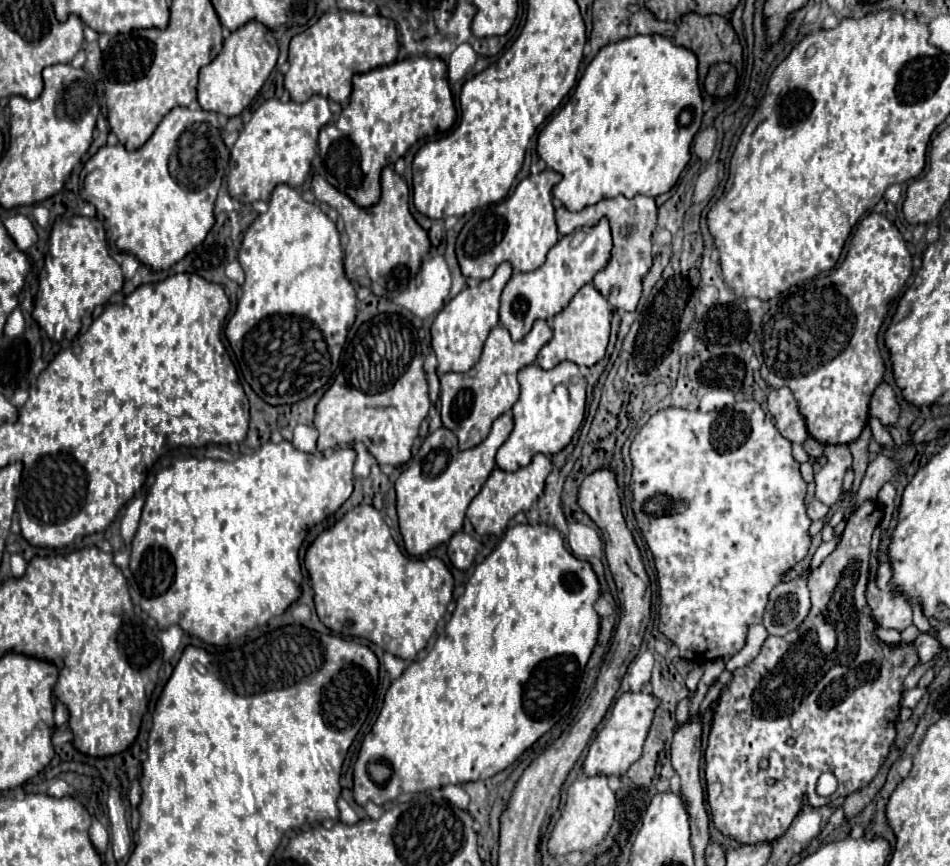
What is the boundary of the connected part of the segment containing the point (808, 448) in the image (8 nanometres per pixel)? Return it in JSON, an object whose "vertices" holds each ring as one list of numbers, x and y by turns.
{"vertices":[[807,438,805,444,803,444,803,448,805,448,805,452,809,454,809,464,815,464,815,462,821,460,821,456,823,456,823,446,821,446,815,438]]}

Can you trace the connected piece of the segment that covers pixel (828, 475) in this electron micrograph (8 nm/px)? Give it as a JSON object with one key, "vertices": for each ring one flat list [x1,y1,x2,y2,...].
{"vertices":[[825,446,825,466,815,474,815,498,833,506,841,498,843,474,851,466,851,452,847,446]]}

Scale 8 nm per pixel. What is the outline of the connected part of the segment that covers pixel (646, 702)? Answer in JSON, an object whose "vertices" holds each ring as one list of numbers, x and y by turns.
{"vertices":[[625,692,623,696,617,698,617,702,613,704,611,716,609,720,603,724,601,732,597,732,595,740,589,746,589,752,583,760,583,772,587,776,623,776,629,766,633,762,637,762,641,758,641,750,643,750,643,742,647,738,655,708,657,708,657,698,651,694,643,694,643,692]]}

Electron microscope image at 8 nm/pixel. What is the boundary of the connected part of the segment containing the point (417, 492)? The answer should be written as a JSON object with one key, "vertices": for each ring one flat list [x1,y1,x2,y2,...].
{"vertices":[[505,412,493,422,489,436,479,446,473,446,469,450,459,450,457,436,443,426,423,440,409,468,403,470,395,482,399,530,409,554,421,556,431,548,447,542,455,532,463,528,465,510,489,478,495,466,495,454,499,446,509,438,511,430,513,414]]}

